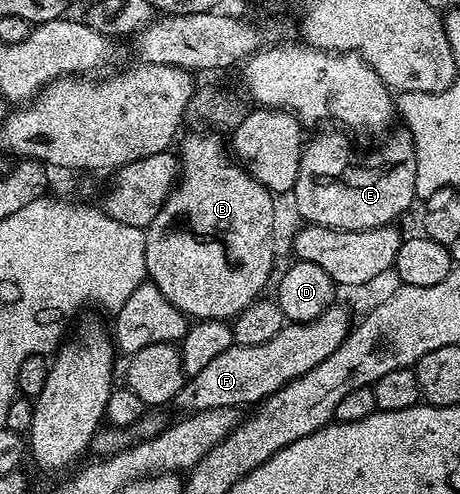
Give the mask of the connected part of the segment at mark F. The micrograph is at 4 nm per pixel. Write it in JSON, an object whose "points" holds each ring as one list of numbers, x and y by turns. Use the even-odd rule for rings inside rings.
{"points":[[333,305,329,309,325,309,325,313,321,313,321,317,308,323,288,322,281,329,281,333,277,333,277,337,265,341,265,345,245,345,244,347,236,345,225,353,219,354,210,365,205,365,205,369,201,369,201,373,190,376,184,382,182,389,175,394,174,406,179,406,183,413,194,413,209,409,221,409,222,407,242,408,243,403,251,403,250,405,262,403,268,395,277,393,282,387,289,385,289,381,301,377,301,373,309,373,309,369,313,369,313,365,321,365,321,361,325,361,325,357,329,357,329,353,335,352,346,341,347,334,353,329,353,319,351,323,350,313,339,306]]}

